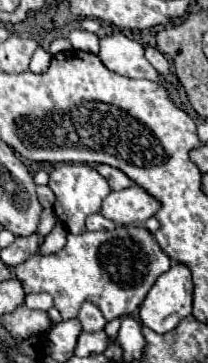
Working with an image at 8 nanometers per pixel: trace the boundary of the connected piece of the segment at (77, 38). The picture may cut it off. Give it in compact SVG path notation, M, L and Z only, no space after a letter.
M72 30L68 36L70 44L74 50L82 50L82 52L92 52L98 54L98 36L90 34L86 30Z

